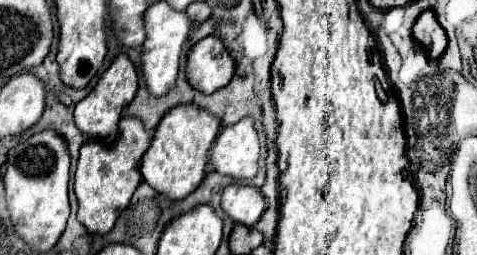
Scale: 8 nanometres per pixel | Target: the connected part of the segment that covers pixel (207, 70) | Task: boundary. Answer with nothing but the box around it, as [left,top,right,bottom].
[186,34,236,94]

